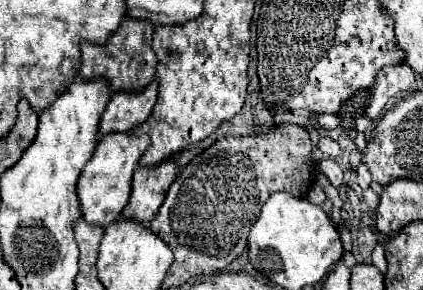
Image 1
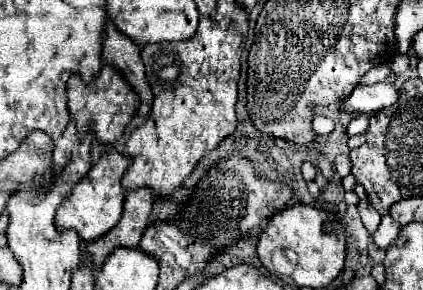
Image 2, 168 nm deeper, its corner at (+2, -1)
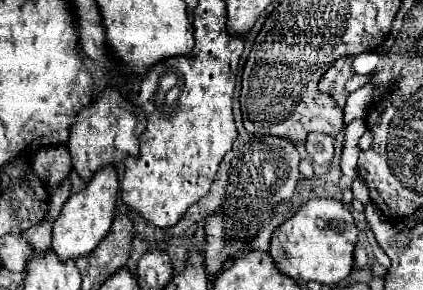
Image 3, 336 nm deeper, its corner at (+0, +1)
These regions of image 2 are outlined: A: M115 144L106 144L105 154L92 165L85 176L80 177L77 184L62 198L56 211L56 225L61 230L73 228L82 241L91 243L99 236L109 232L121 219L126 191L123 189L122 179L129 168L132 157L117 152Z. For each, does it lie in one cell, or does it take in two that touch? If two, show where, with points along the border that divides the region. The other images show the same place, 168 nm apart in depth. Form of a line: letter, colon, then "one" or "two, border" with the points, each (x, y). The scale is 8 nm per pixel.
A: one

